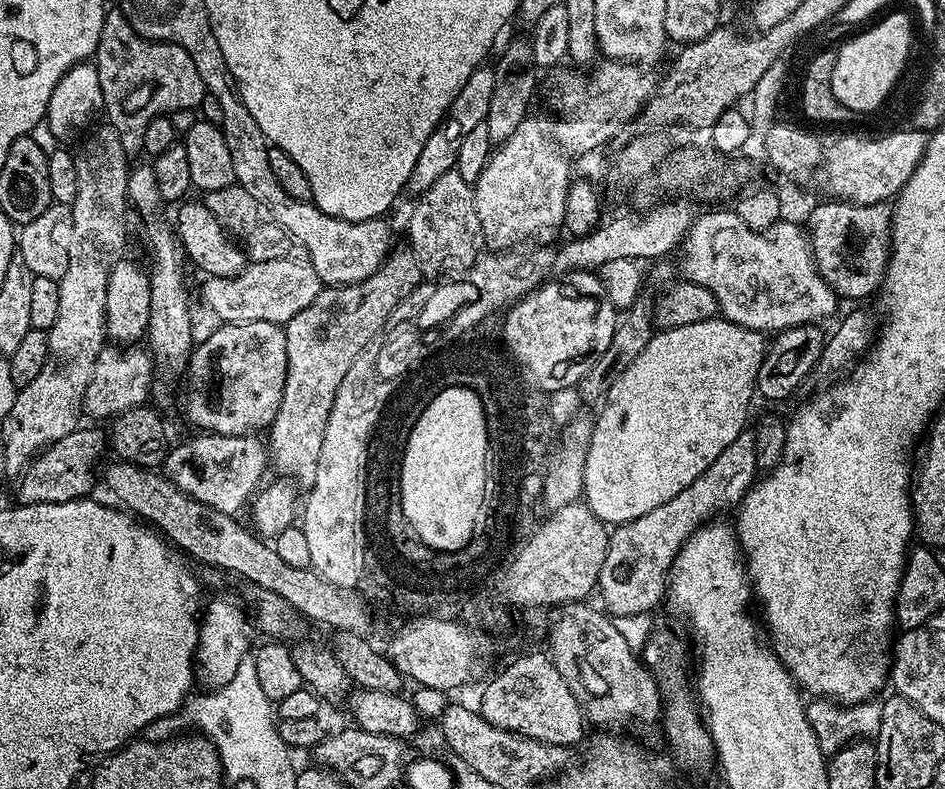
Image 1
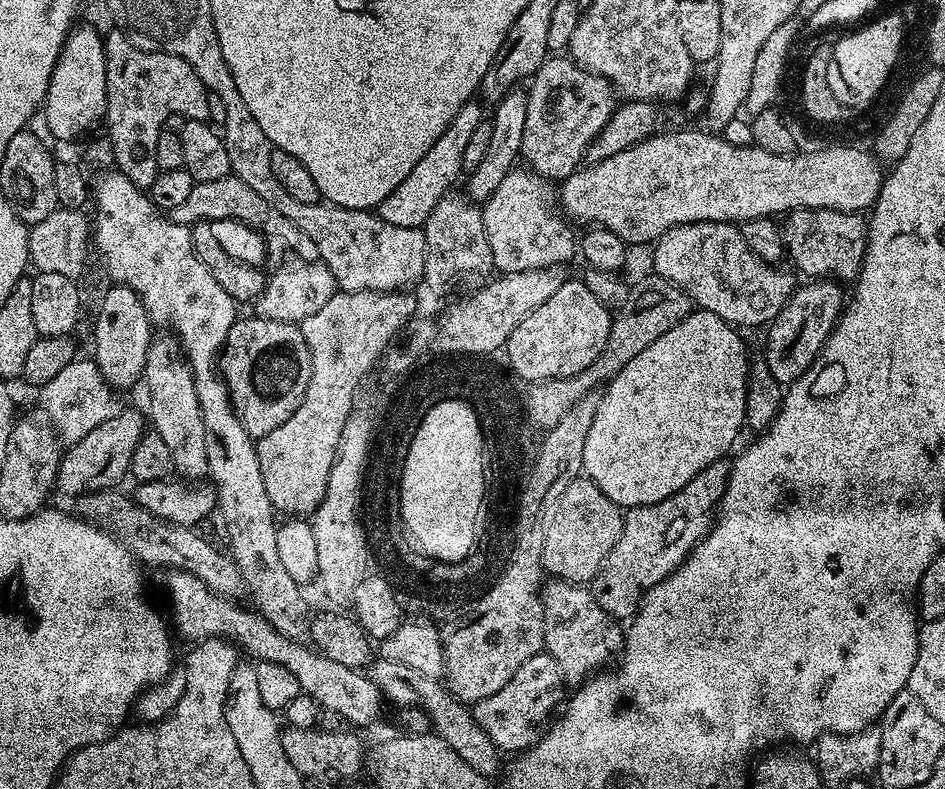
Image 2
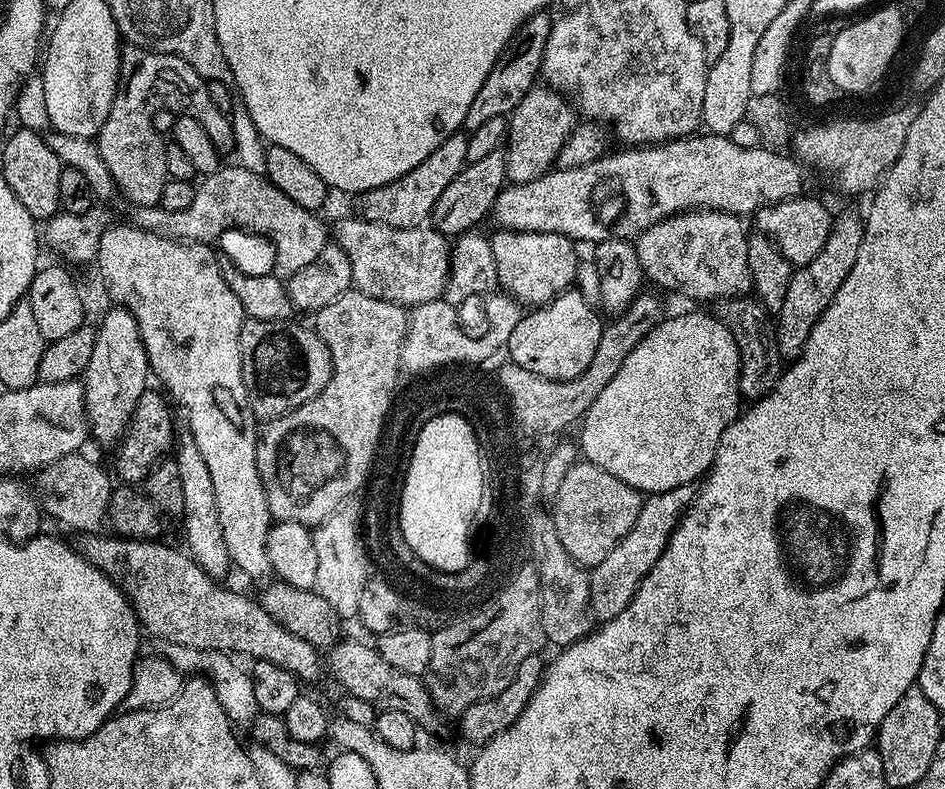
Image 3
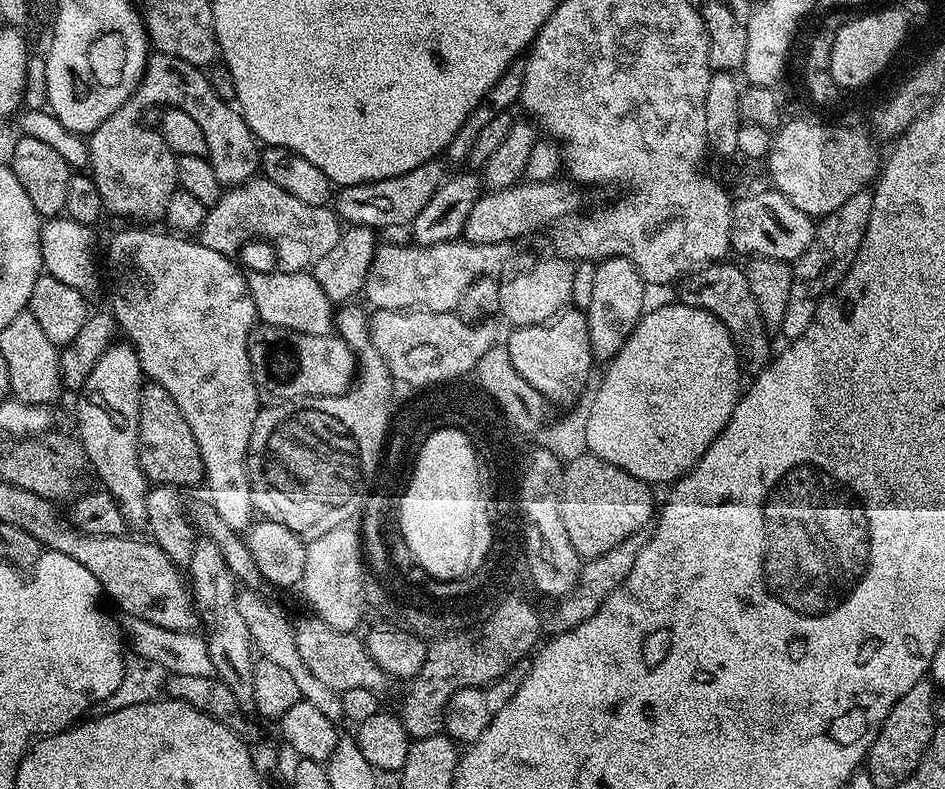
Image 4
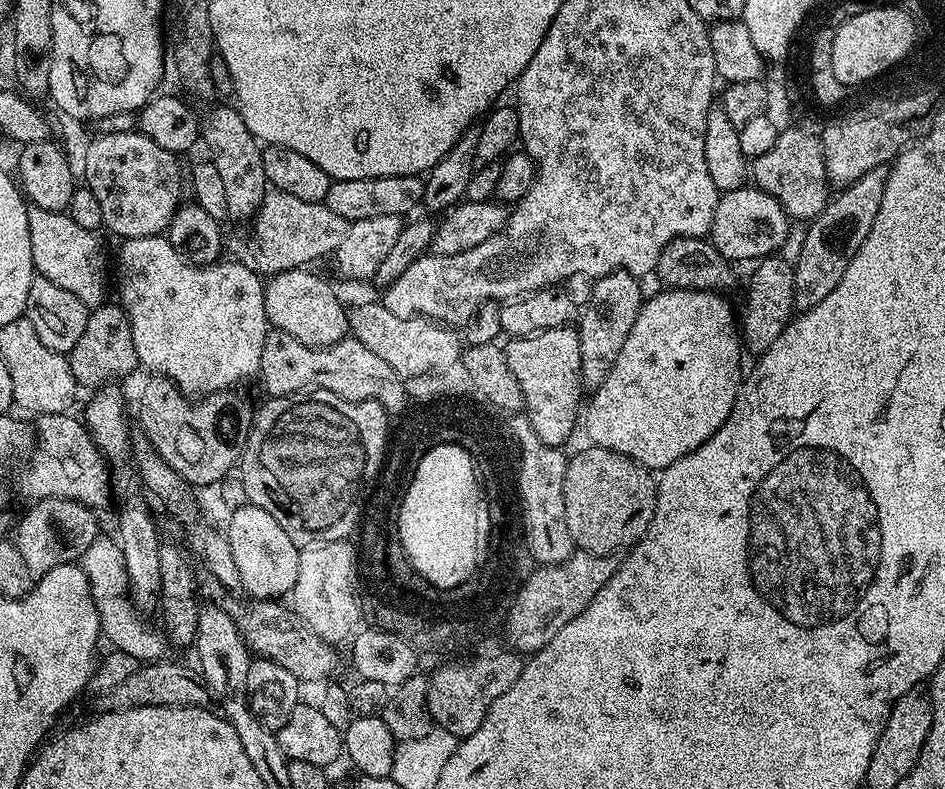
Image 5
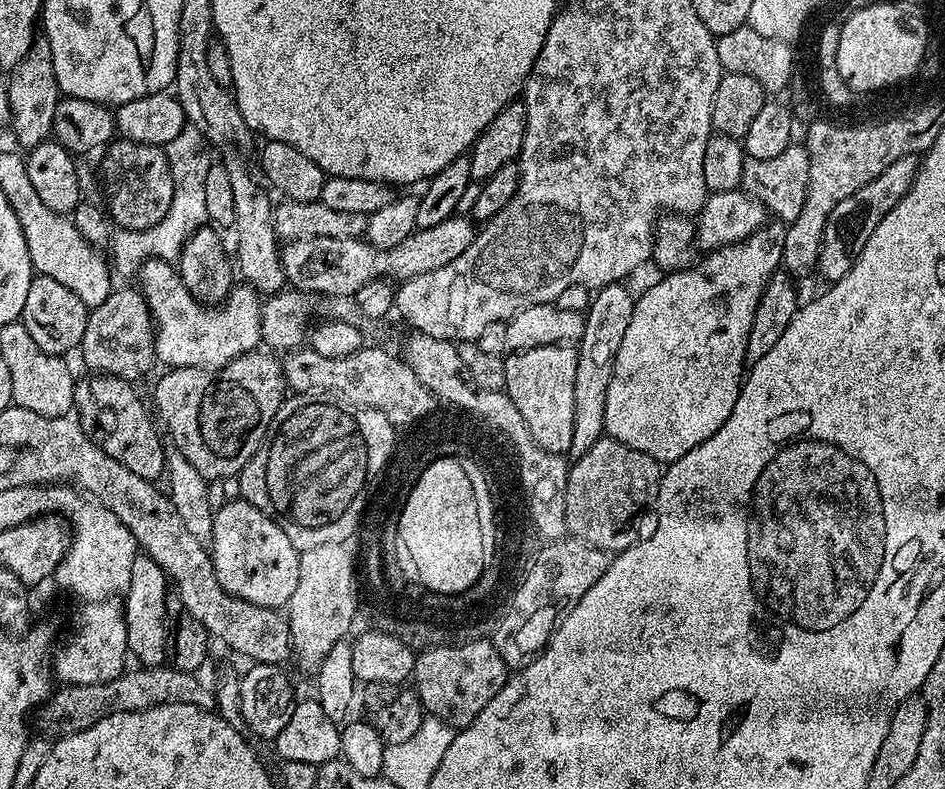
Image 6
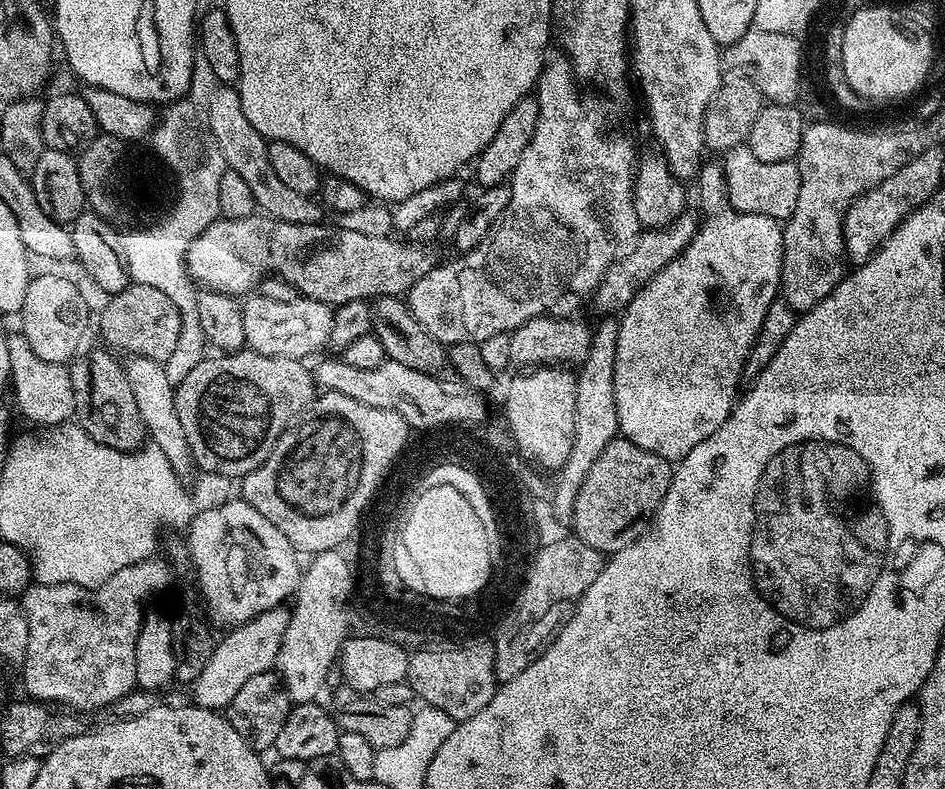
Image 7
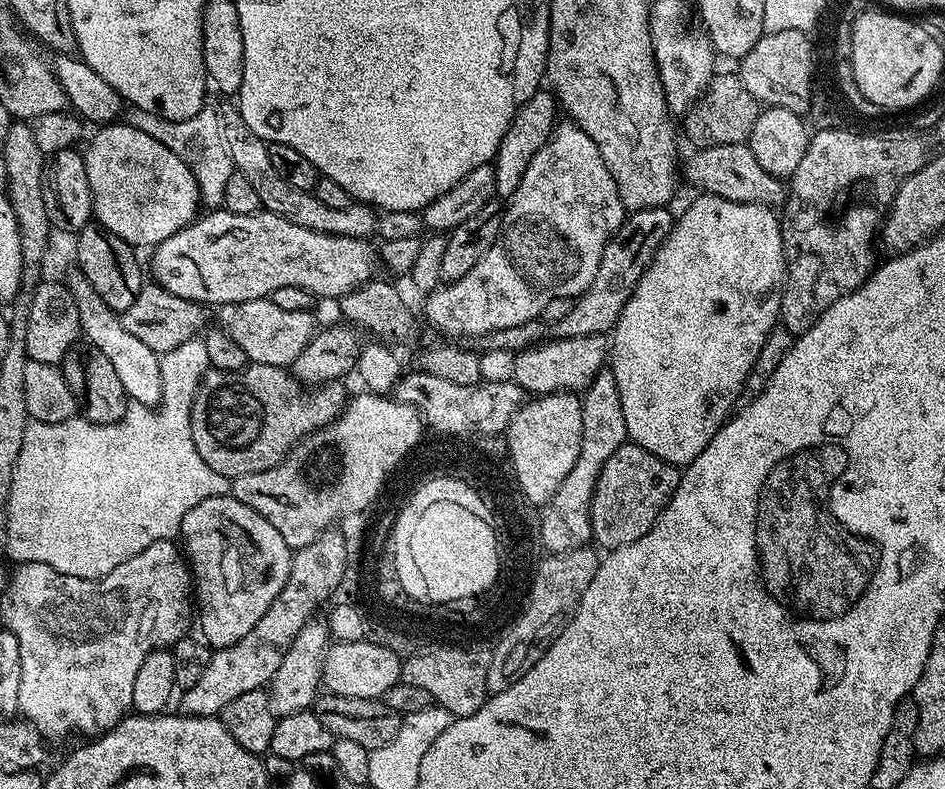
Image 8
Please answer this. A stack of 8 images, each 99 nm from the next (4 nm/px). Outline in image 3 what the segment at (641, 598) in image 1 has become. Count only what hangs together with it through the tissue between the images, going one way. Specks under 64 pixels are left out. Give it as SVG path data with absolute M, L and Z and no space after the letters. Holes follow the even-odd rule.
M683 484L673 490L649 493L639 510L638 519L630 531L619 540L618 545L589 571L589 615L597 623L613 620L631 602L642 578L653 568L654 562L663 554L688 505L695 499L695 487Z

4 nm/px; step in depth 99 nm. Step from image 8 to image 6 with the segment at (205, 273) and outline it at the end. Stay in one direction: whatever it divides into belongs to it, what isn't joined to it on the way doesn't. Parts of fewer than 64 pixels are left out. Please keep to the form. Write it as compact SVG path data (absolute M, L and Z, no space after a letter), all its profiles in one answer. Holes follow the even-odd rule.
M451 216L446 222L438 222L438 226L426 226L417 231L411 232L398 246L393 248L375 248L368 243L367 239L351 236L350 238L302 238L301 240L289 240L283 245L282 259L284 262L284 273L288 276L288 284L293 289L301 292L317 294L321 292L324 298L331 298L338 295L350 295L355 297L362 286L371 280L382 280L391 277L393 281L403 282L414 278L418 274L426 274L430 270L439 270L446 266L446 262L454 262L458 254L462 254L474 242L477 225L468 216Z

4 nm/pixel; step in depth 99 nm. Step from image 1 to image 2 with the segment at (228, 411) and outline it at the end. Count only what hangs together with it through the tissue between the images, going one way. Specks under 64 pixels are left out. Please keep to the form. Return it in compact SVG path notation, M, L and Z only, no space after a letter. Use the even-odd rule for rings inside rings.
M249 316L249 320L237 318L230 326L230 334L220 349L218 371L228 387L236 417L249 434L259 438L278 430L298 410L310 386L312 359L299 324Z

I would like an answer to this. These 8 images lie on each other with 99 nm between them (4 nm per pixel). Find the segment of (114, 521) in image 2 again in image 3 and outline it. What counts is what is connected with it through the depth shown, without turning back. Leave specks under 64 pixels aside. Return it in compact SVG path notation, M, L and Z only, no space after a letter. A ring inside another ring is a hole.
M75 452L66 458L58 458L58 462L45 464L39 469L37 476L40 477L37 478L36 484L34 483L41 513L47 519L49 516L50 519L73 528L73 533L76 534L100 532L105 527L108 503L112 500L114 491L113 477L108 477L90 457L84 455Z

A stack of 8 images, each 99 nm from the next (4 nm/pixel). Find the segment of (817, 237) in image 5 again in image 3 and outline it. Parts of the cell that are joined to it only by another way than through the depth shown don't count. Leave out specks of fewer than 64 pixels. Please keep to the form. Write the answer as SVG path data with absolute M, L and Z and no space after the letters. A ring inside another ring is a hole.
M844 212L841 216L837 215L826 238L826 246L818 250L818 254L809 264L801 264L793 271L790 290L786 290L786 302L782 302L782 310L774 316L776 345L781 357L795 358L800 355L806 346L806 338L810 338L810 330L814 330L826 306L830 306L838 286L846 282L846 274L854 270L854 258L858 258L863 237L864 221L861 213Z

